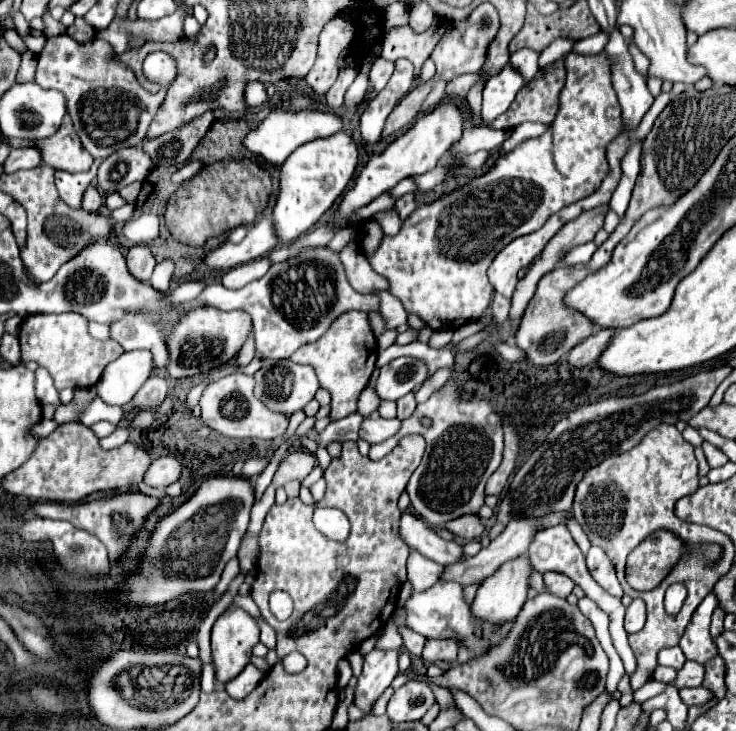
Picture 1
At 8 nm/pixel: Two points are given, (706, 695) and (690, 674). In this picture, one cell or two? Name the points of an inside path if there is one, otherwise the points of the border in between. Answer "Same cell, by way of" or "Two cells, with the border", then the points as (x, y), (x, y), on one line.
Two cells, with the border (679, 691), (683, 690), (684, 688), (698, 687), (703, 685)

